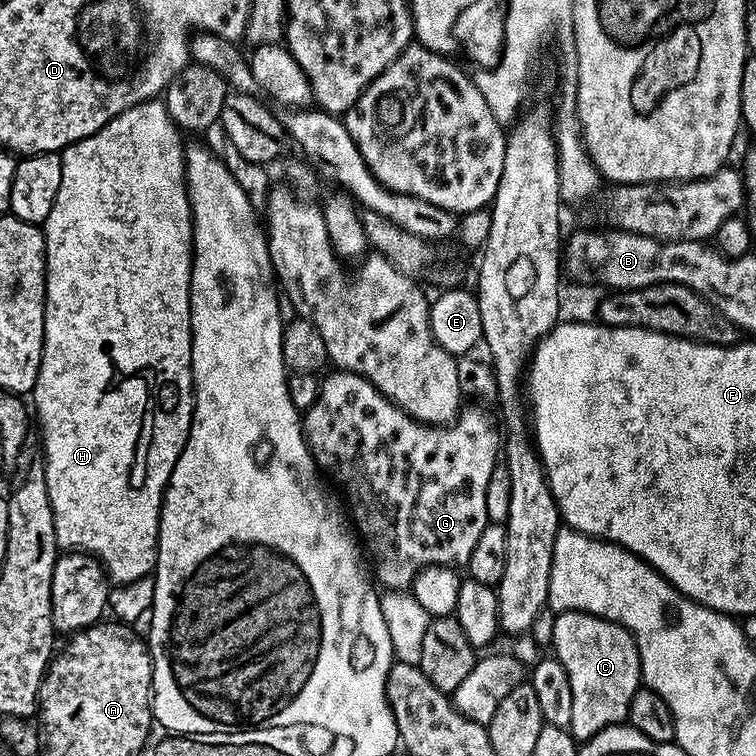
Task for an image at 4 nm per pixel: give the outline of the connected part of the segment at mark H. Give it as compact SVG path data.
M153 98L144 100L141 104L130 106L122 114L118 114L102 130L74 142L70 147L60 153L62 162L62 186L58 186L58 198L54 198L54 206L50 210L48 217L44 219L42 231L44 233L44 261L46 270L46 286L44 287L44 353L40 359L40 369L38 378L33 386L30 399L36 403L34 416L40 419L40 424L44 427L44 477L46 486L50 494L50 502L54 510L54 526L56 527L56 542L61 549L75 550L77 552L87 552L90 556L95 556L104 565L108 579L113 585L119 586L129 584L135 580L142 579L143 576L152 576L156 566L156 547L160 541L160 507L164 505L164 491L168 489L168 479L182 454L185 442L188 441L188 431L192 425L192 323L190 322L190 274L192 273L192 211L188 201L188 187L184 181L184 149L185 141L180 141L182 137L181 129L176 127L175 122L170 118L168 108L164 105L163 99Z

